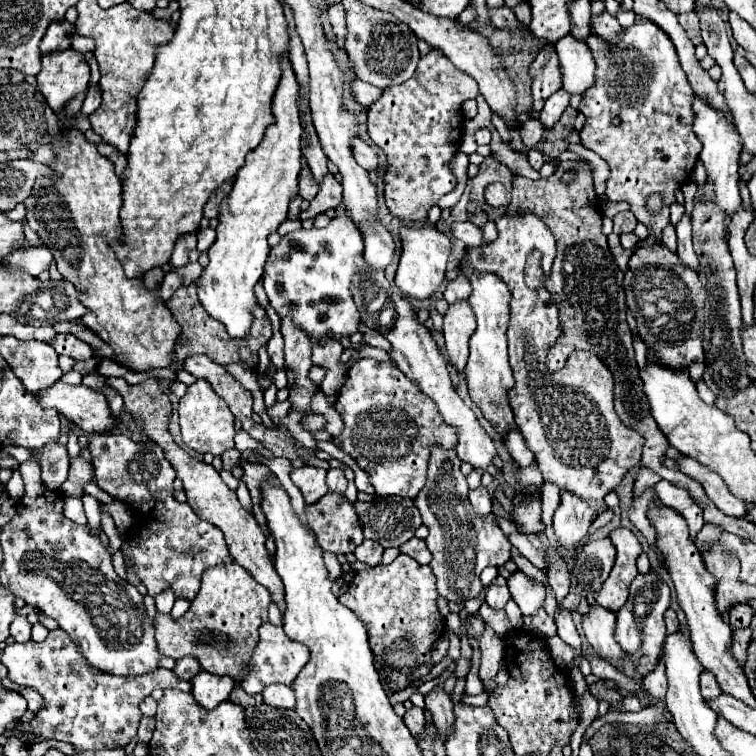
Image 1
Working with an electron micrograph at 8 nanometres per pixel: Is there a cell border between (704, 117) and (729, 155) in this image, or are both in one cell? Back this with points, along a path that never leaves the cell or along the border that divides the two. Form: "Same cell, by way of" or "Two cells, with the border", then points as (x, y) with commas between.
Same cell, by way of (711, 136)

